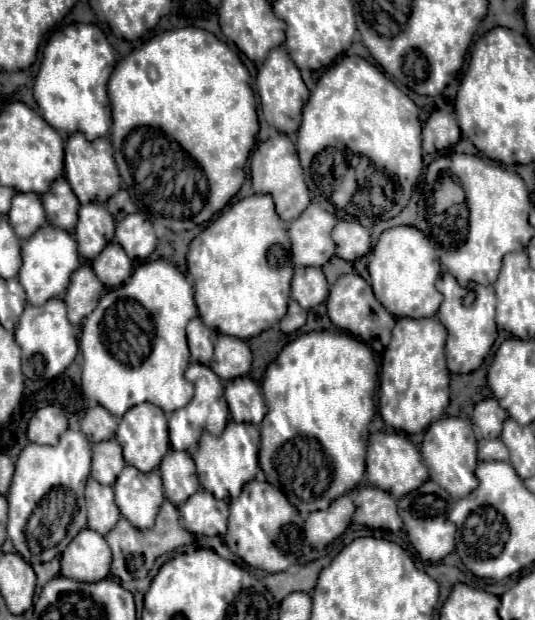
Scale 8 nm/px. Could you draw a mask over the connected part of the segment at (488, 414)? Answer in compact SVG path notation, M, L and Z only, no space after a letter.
M488 398L476 404L474 416L472 416L474 424L482 432L482 438L498 438L506 418L508 418L508 412L494 398Z

